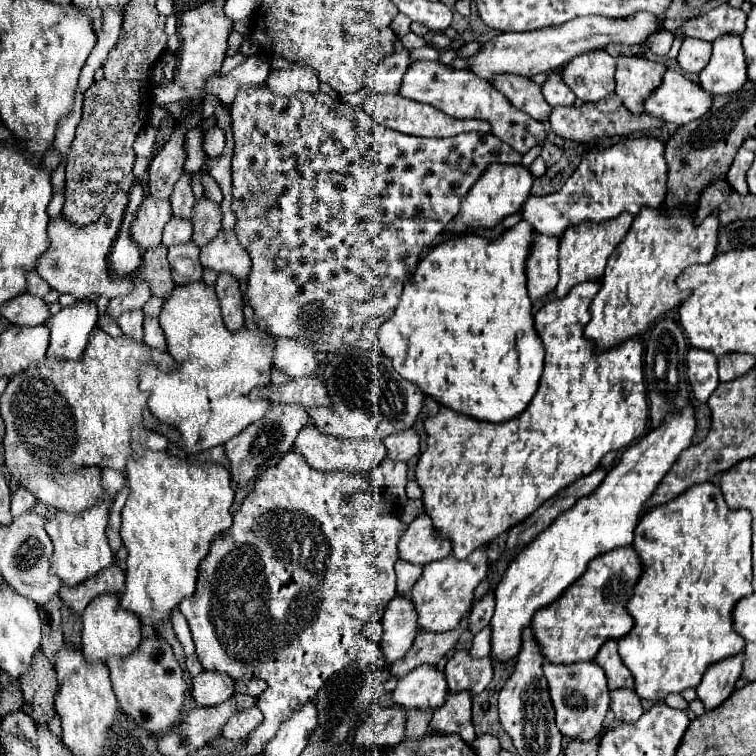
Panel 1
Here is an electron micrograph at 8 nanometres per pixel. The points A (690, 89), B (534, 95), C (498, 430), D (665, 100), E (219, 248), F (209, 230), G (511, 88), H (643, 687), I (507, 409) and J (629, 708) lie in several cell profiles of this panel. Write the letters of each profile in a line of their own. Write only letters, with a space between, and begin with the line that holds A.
A D
B G
C
E
F
H
I
J

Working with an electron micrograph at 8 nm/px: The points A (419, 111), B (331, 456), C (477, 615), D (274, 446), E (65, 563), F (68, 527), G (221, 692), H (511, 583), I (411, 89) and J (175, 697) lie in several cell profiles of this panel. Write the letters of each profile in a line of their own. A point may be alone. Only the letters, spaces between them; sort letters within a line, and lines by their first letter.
A
B
C
D
E F
G
H
I
J

